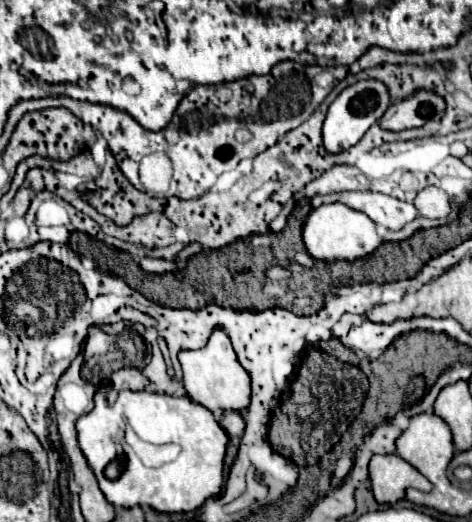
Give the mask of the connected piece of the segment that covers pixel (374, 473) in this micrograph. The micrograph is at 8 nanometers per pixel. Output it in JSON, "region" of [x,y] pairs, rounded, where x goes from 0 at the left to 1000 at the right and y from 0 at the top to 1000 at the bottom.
{"region":[[[797,870],[784,881],[780,912],[788,923],[788,946],[801,966],[839,966],[856,954],[860,935],[886,935],[911,943],[915,927],[877,893],[852,881],[843,870]]]}

